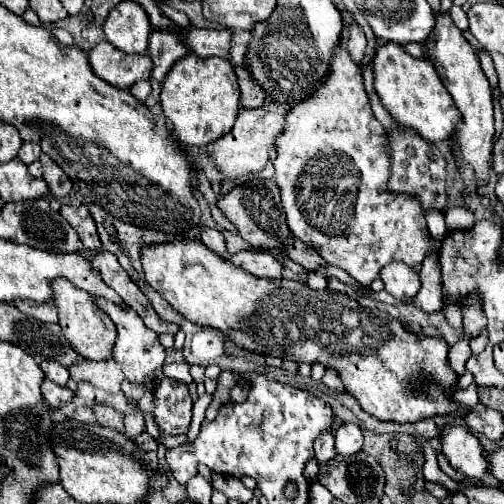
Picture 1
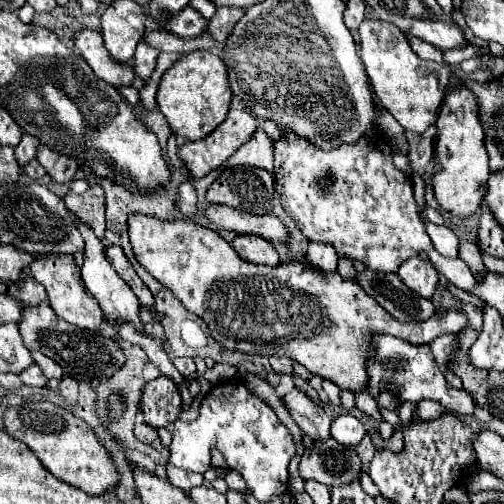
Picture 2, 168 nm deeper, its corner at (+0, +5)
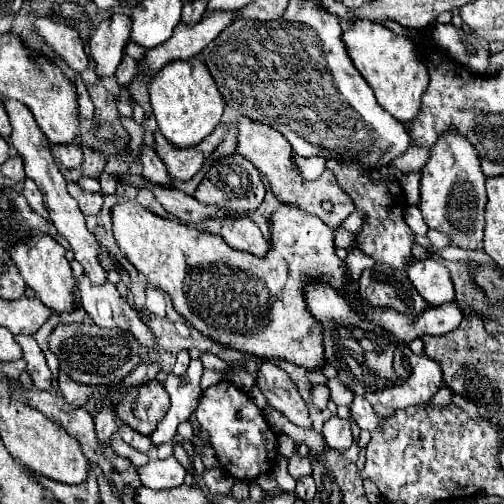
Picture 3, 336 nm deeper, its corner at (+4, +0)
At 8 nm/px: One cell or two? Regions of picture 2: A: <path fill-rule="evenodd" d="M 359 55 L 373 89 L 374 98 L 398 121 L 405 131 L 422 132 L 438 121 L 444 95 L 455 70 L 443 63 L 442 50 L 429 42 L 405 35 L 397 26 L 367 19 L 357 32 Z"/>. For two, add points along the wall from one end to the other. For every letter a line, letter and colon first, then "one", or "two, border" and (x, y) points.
A: two, border (407, 36), (406, 39), (409, 46), (418, 56), (442, 63)

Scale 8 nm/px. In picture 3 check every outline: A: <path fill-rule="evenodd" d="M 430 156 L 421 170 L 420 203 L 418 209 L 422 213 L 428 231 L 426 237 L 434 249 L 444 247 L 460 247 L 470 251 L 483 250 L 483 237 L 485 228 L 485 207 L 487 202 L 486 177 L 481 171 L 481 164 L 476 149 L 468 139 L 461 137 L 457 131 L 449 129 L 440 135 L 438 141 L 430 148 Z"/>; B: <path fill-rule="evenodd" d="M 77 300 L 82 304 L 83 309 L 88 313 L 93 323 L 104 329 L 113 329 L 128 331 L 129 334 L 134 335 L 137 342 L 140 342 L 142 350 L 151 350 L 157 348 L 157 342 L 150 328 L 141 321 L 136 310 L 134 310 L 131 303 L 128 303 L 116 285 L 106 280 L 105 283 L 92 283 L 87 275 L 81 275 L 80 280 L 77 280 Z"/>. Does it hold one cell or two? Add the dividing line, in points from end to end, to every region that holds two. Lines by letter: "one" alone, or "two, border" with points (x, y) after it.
A: two, border (428, 228), (439, 230), (449, 240), (451, 245)
B: one

